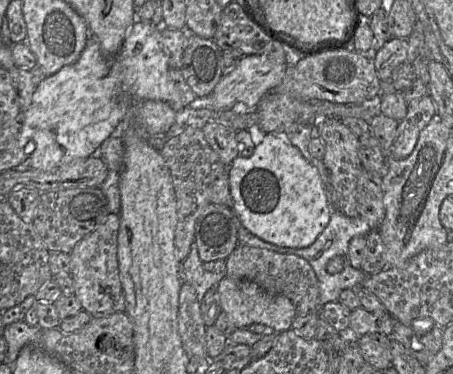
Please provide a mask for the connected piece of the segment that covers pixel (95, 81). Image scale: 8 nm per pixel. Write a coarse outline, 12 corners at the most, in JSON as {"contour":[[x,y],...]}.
{"contour":[[136,20],[107,57],[78,60],[37,85],[22,111],[16,169],[96,155],[130,104],[183,99],[160,27]]}

